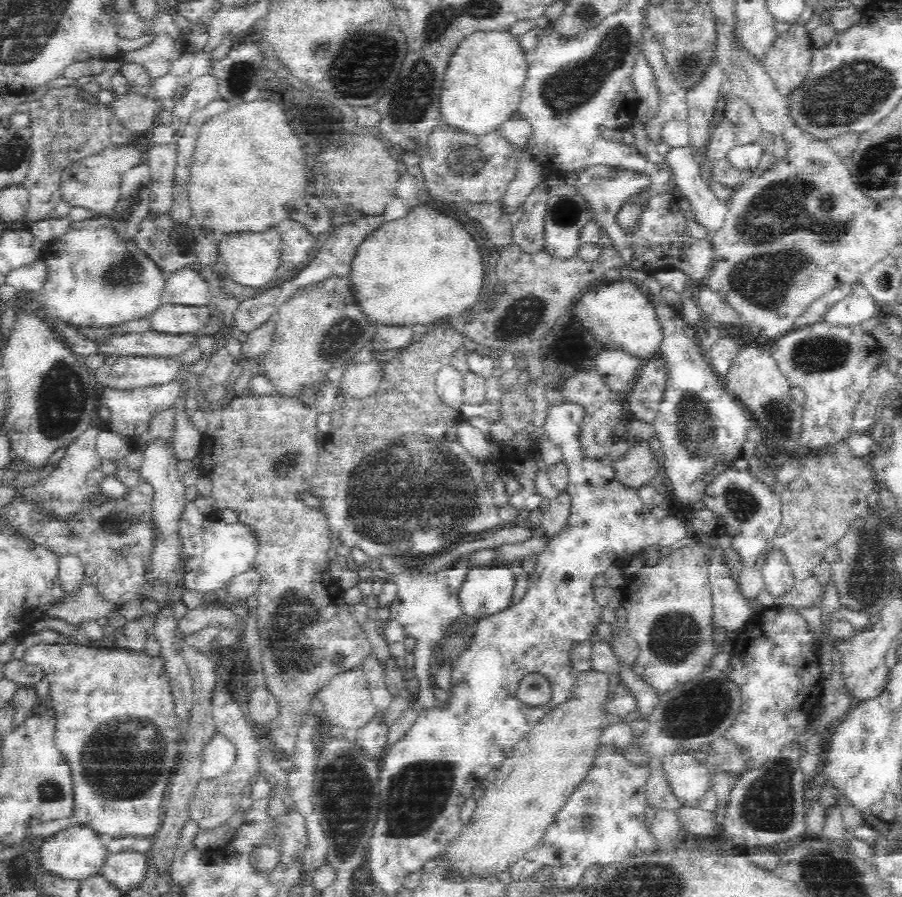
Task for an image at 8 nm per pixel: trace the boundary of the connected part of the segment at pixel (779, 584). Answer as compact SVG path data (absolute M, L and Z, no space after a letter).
M769 549L761 563L765 590L770 592L774 599L786 594L795 580L784 553Z

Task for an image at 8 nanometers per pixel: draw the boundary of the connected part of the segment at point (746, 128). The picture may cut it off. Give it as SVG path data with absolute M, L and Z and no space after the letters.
M733 97L727 100L725 117L735 126L735 135L738 145L748 145L758 142L761 127L754 117L751 106L742 98Z

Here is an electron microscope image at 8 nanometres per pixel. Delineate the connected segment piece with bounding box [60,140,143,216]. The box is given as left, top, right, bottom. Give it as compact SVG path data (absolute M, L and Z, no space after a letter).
M135 140L122 146L110 144L98 154L73 162L62 170L60 193L63 202L72 207L84 208L97 216L109 216L119 202L120 182L122 176L125 176L124 172L142 162L142 152L136 149Z

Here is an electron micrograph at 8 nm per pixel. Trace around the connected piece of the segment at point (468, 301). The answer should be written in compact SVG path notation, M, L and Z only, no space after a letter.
M414 202L408 216L386 221L357 249L348 278L352 296L364 317L369 321L386 324L376 328L370 344L374 352L406 348L412 340L410 324L442 324L442 320L464 314L478 302L484 281L484 266L478 244L463 226L451 216L440 214L429 205Z

